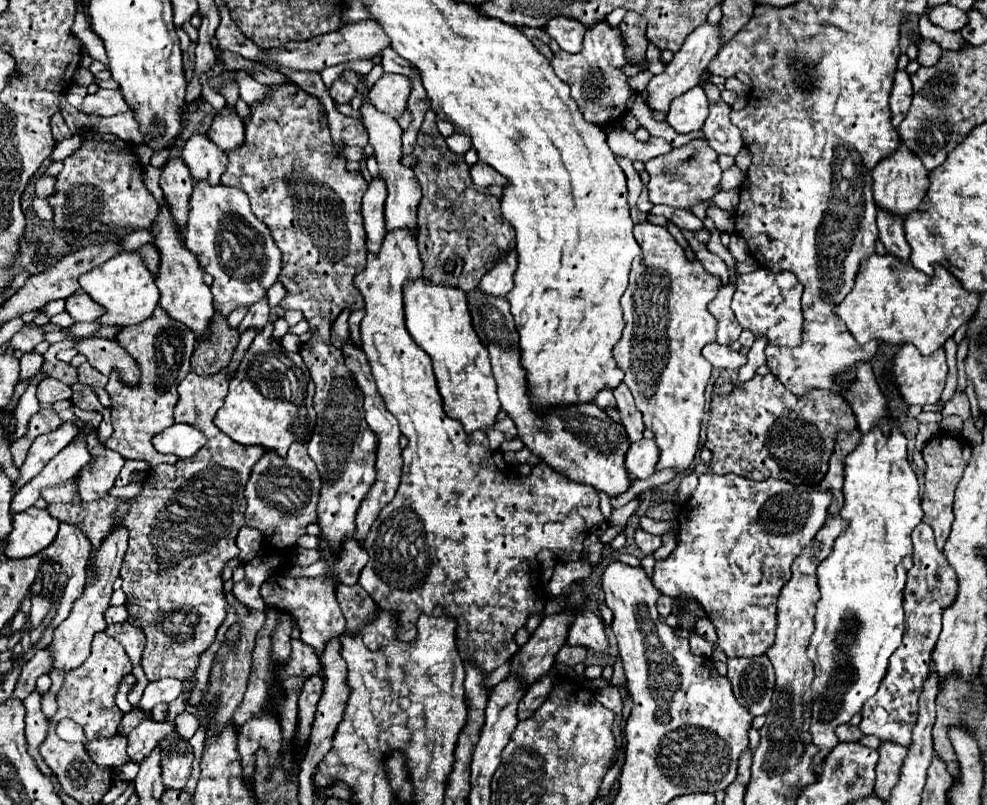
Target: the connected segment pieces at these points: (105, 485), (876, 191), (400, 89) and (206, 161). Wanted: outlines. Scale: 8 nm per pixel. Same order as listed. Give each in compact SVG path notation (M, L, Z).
M96 431L87 437L87 441L89 451L95 459L91 459L91 463L81 469L79 495L85 503L109 497L109 491L115 487L115 479L125 465L125 459L117 451L105 449L97 443Z
M899 143L895 153L891 153L885 159L881 159L871 169L871 177L873 177L873 195L875 195L877 207L893 211L893 213L903 215L903 217L909 211L915 211L919 207L919 203L925 197L927 187L929 187L927 169L923 167L921 159L917 159L917 155L913 151L909 151L909 147L905 147L905 143Z
M383 73L383 77L371 87L369 99L377 107L377 111L399 119L401 111L407 107L407 99L411 93L411 79L407 75Z
M191 135L181 157L191 169L193 179L209 179L209 183L219 183L229 161L225 151L219 149L207 135Z

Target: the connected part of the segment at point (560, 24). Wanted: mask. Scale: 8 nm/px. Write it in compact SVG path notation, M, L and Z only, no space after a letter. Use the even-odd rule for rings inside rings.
M559 15L559 17L549 19L549 23L545 25L545 31L551 35L551 39L555 39L559 43L559 47L563 51L577 53L581 49L581 39L583 39L587 27L577 19Z

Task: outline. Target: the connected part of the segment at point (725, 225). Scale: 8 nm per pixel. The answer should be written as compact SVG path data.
M709 205L709 207L707 207L707 217L713 219L713 223L715 223L715 227L717 227L719 231L731 231L731 233L735 231L733 215L731 215L729 211L723 211L723 209L715 207L715 205Z

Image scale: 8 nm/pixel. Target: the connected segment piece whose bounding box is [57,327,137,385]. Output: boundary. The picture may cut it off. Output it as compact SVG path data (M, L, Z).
M57 329L59 333L67 335L67 339L75 341L75 349L87 357L87 361L103 375L109 375L109 371L117 369L121 371L123 379L127 379L129 385L137 383L137 365L133 363L133 359L129 359L129 355L117 347L117 343L113 339L105 339L105 337L77 337L77 335L69 335L71 329Z

